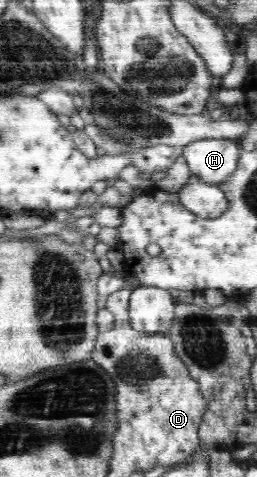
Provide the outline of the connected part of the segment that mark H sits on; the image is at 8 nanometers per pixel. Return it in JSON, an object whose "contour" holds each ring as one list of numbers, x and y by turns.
{"contour":[[204,139,186,145,182,156,200,181,223,183,235,173,241,148,237,140]]}

